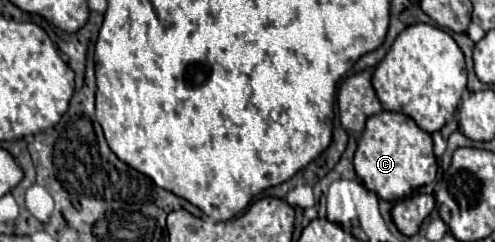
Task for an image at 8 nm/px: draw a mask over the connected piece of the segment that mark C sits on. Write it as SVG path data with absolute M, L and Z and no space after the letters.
M380 111L366 121L362 139L354 155L354 169L362 185L374 191L384 201L408 197L412 191L428 185L436 177L436 157L432 151L432 137L422 131L414 119L396 111Z

